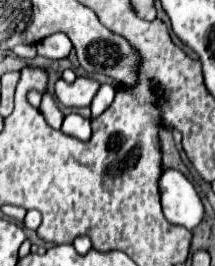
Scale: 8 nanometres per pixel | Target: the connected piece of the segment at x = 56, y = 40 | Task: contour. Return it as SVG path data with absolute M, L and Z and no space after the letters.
M57 32L53 36L47 36L47 40L41 40L35 48L37 48L39 56L61 60L61 58L69 56L69 52L71 52L71 40L63 32Z

